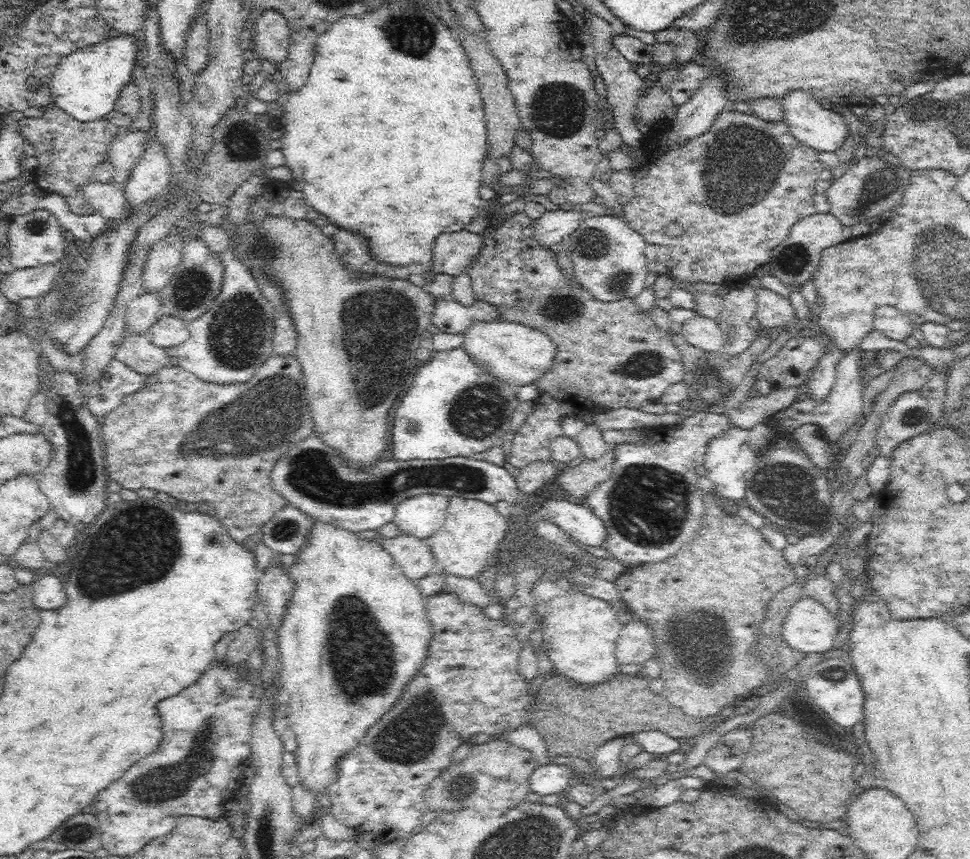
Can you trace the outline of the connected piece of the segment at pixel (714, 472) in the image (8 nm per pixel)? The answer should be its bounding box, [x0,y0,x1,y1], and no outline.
[703,426,759,504]

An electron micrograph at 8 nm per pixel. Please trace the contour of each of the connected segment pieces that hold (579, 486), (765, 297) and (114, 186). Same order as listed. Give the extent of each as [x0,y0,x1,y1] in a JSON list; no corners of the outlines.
[[558,445,615,501],[755,287,798,333],[83,180,131,222]]

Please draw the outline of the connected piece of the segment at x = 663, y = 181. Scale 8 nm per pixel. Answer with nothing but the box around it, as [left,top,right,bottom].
[621,112,825,285]

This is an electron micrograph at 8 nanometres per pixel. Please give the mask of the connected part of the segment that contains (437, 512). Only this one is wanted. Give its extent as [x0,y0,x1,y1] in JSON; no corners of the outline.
[393,494,449,540]

